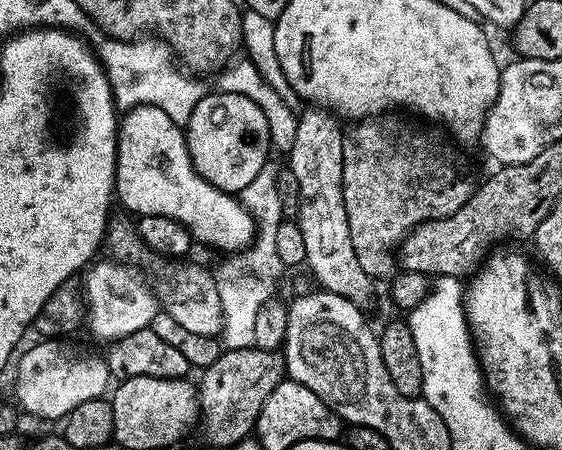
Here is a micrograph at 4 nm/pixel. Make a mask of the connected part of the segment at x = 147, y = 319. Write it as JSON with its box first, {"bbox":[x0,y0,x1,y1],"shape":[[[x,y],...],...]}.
{"bbox":[84,259,160,342],"shape":[[[102,259],[91,263],[85,273],[84,324],[87,329],[90,327],[96,339],[113,342],[128,334],[136,334],[136,330],[148,328],[160,311],[160,300],[156,292],[146,285],[145,278],[138,273],[135,265]]]}

